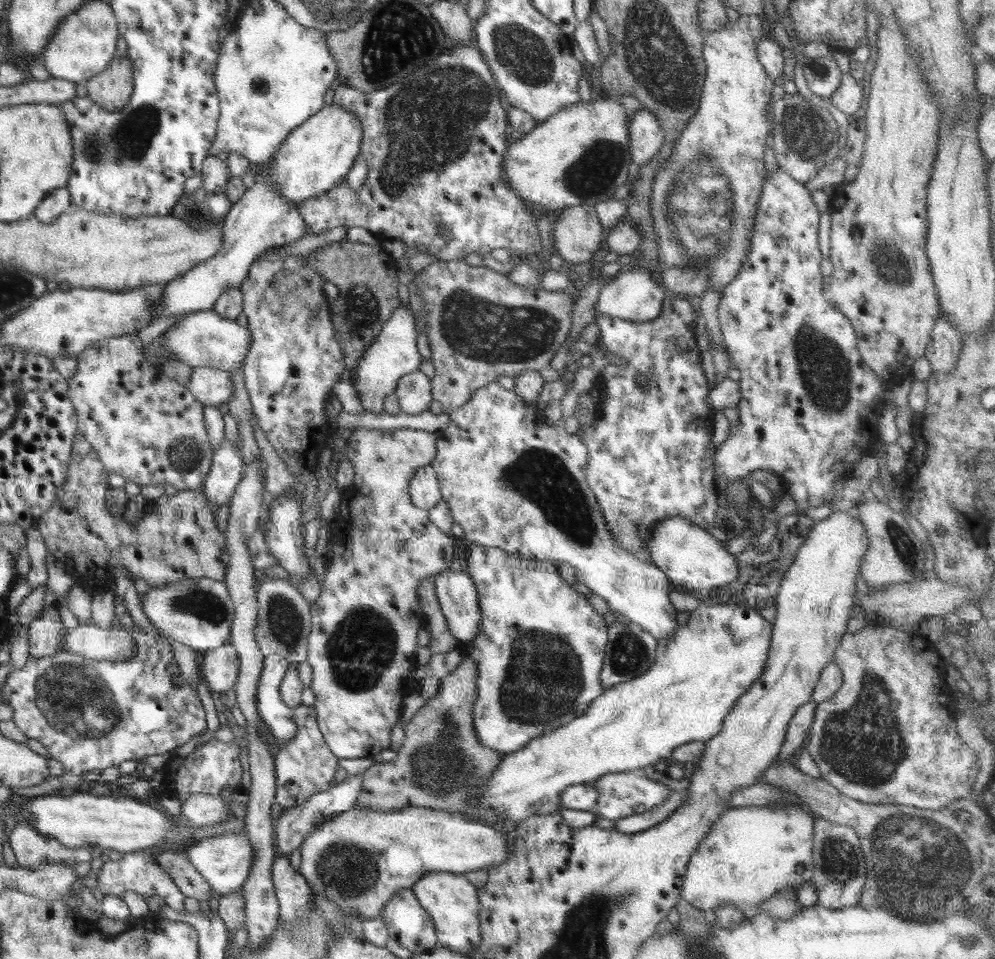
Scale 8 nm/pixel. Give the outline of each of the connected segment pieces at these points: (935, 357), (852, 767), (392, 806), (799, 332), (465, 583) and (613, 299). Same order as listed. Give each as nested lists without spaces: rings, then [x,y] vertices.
[[[943,316],[937,318],[931,331],[932,336],[926,345],[925,357],[933,371],[942,375],[950,373],[950,370],[956,367],[961,353],[961,334]]]
[[[866,626],[858,632],[846,633],[839,642],[833,656],[834,663],[841,668],[843,674],[842,686],[832,695],[832,698],[817,703],[814,720],[808,732],[805,749],[819,768],[821,778],[828,781],[842,794],[863,803],[882,803],[908,805],[926,810],[940,810],[955,800],[969,798],[976,776],[978,776],[978,757],[976,753],[958,735],[954,722],[955,708],[953,690],[945,681],[947,663],[941,658],[938,649],[916,632],[903,632],[900,628],[885,626]]]
[[[465,657],[454,671],[439,680],[436,696],[422,706],[410,722],[405,724],[405,738],[396,757],[387,763],[375,762],[361,774],[363,787],[352,809],[358,807],[390,812],[406,807],[432,808],[449,813],[461,813],[466,818],[487,824],[490,828],[503,828],[505,818],[502,815],[493,815],[492,811],[479,809],[475,803],[481,796],[481,790],[487,785],[487,780],[506,755],[481,745],[481,740],[477,738],[473,729],[473,708],[478,691],[477,680],[478,665],[470,657]]]
[[[780,168],[774,170],[774,174],[768,176],[761,190],[748,256],[745,258],[740,272],[737,272],[736,278],[723,289],[718,307],[724,348],[733,368],[740,370],[741,400],[737,406],[740,413],[739,424],[737,427],[730,429],[728,440],[717,447],[713,456],[715,483],[718,478],[727,478],[728,481],[735,481],[737,478],[749,480],[752,471],[767,470],[782,479],[784,485],[782,494],[790,494],[797,508],[803,510],[805,515],[810,515],[812,510],[817,507],[824,504],[828,505],[834,495],[834,482],[852,477],[854,465],[867,454],[873,454],[879,439],[877,422],[885,408],[882,394],[887,390],[884,387],[884,381],[878,378],[877,374],[862,360],[857,347],[857,335],[849,318],[846,318],[843,311],[833,305],[833,302],[828,299],[827,292],[822,289],[823,274],[820,272],[822,257],[818,246],[819,216],[818,207],[814,204],[805,184],[792,179],[792,176],[788,176]]]
[[[449,569],[433,577],[435,593],[449,631],[460,643],[470,644],[481,628],[478,593],[472,577]]]
[[[630,266],[607,280],[596,301],[595,312],[624,320],[648,321],[660,316],[665,297],[649,272]]]

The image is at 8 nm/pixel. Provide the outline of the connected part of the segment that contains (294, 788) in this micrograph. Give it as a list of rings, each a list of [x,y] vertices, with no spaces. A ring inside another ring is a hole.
[[[299,704],[293,708],[298,730],[279,752],[273,756],[275,764],[275,802],[284,810],[304,804],[313,794],[328,790],[335,784],[334,774],[339,768],[339,758],[330,750],[318,726],[315,708]]]

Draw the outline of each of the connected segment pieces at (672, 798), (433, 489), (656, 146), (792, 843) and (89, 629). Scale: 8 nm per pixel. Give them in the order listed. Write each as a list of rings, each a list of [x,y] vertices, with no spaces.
[[[687,790],[686,793],[672,791],[671,795],[666,800],[663,800],[652,810],[617,820],[613,830],[623,832],[624,834],[632,834],[648,830],[649,828],[656,826],[659,822],[662,822],[665,818],[668,818],[670,813],[673,813],[674,810],[685,801],[686,797]]]
[[[430,465],[416,469],[415,475],[410,479],[409,495],[412,504],[427,511],[440,502],[439,478]]]
[[[648,109],[637,110],[629,118],[629,146],[631,159],[638,167],[649,164],[660,150],[663,130],[655,115]]]
[[[797,804],[728,808],[709,827],[709,833],[690,859],[684,874],[681,898],[704,912],[720,906],[736,906],[750,912],[786,888],[797,889],[811,881],[815,872],[812,864],[814,821],[814,816],[802,811]]]
[[[90,620],[88,624],[65,630],[62,639],[62,651],[96,660],[127,661],[136,654],[136,643],[134,643],[131,633],[112,627],[102,630]]]

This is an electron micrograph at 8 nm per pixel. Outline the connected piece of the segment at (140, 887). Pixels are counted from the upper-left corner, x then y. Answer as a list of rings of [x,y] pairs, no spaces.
[[[142,849],[135,852],[124,854],[124,857],[113,862],[105,859],[104,865],[100,874],[98,874],[98,890],[106,897],[107,895],[115,895],[121,897],[124,892],[136,892],[140,894],[142,898],[148,899],[152,896],[159,896],[165,900],[170,909],[178,913],[182,913],[185,910],[185,897],[180,893],[178,886],[174,884],[174,880],[170,878],[170,875],[166,873],[166,868],[160,867],[156,855],[158,850],[156,849]]]

